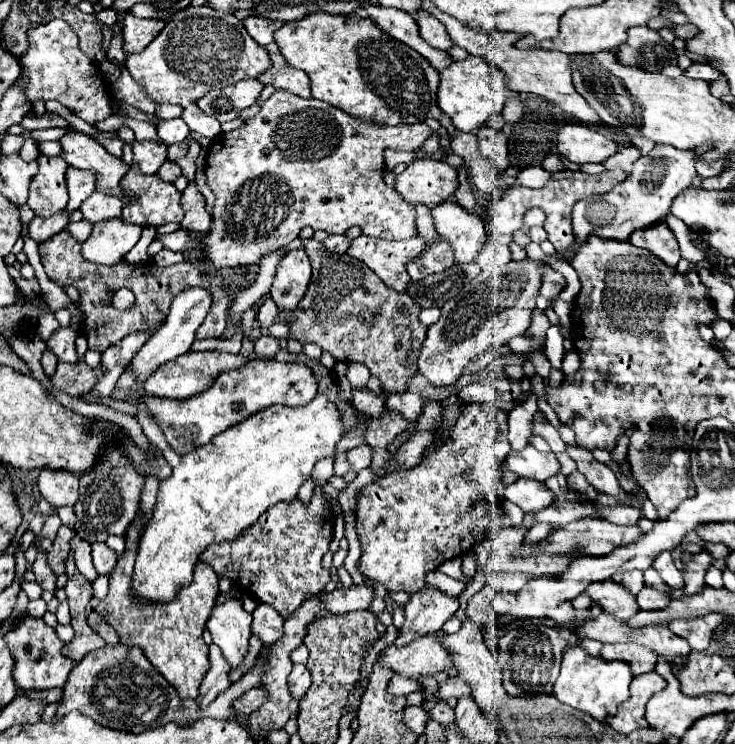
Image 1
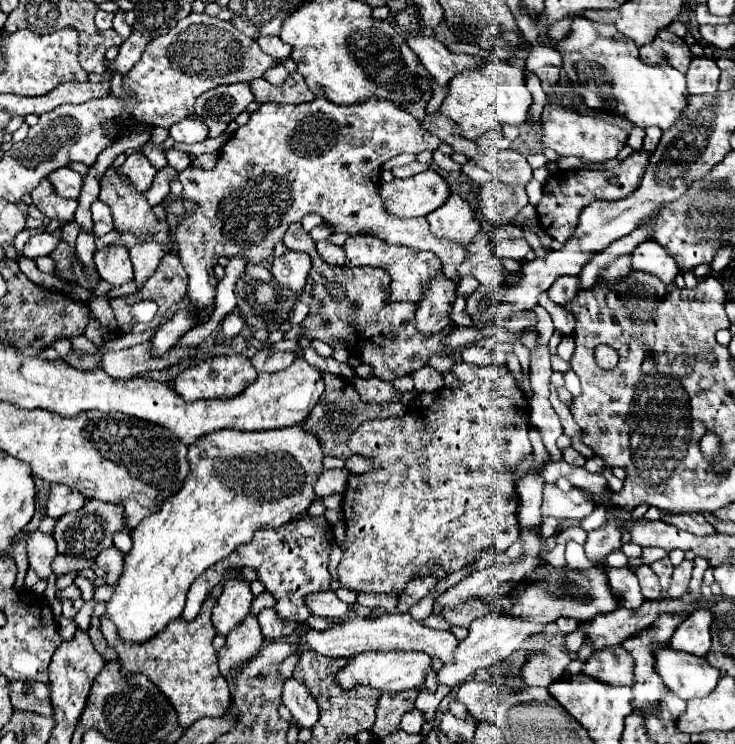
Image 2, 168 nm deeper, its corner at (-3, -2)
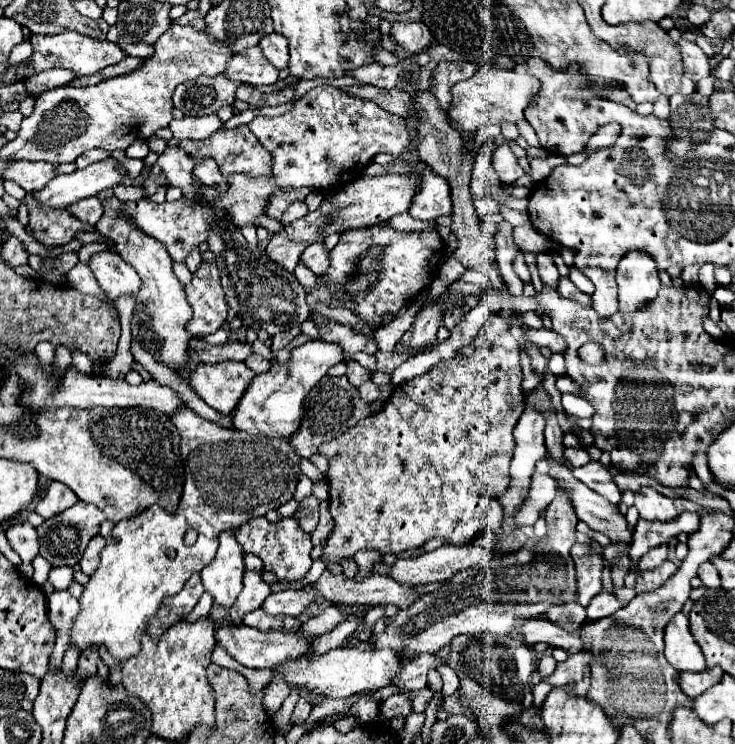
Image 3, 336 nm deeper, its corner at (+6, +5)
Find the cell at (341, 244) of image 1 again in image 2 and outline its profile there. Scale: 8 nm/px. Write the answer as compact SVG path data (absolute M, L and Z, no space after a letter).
M325 239L325 241L317 241L315 247L317 247L319 257L321 257L327 265L343 265L343 261L345 261L345 253L343 253L343 249L337 247L337 245L333 245L329 239Z

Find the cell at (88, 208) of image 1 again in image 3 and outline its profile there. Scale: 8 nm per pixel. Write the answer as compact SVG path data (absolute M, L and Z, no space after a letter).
M96 196L92 198L84 198L72 206L68 206L68 210L82 222L90 224L90 226L96 226L96 222L102 218L102 206L100 206L100 200Z

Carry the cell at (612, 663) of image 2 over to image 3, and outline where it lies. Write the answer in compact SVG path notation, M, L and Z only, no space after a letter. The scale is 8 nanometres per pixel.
M576 652L576 654L570 654L568 660L560 662L554 670L554 674L548 678L550 686L554 688L560 688L560 686L566 686L568 682L572 682L576 686L576 694L584 696L588 694L588 688L590 688L590 662L592 662L594 654L592 652Z

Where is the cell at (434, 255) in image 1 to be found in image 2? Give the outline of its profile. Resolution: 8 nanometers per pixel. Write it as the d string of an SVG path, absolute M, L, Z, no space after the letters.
M439 275L425 289L419 309L415 311L415 327L419 333L441 333L449 323L449 313L455 303L455 285L445 275Z

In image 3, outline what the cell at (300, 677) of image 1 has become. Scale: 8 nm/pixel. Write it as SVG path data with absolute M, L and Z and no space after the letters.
M300 698L300 700L296 702L294 714L292 714L292 722L294 722L294 724L302 724L302 722L308 718L310 710L312 710L312 706L310 706L310 704L308 704L304 698Z

